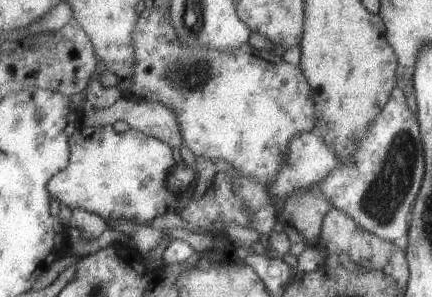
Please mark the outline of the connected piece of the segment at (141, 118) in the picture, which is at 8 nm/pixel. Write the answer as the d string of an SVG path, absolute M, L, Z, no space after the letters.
M120 97L111 107L97 109L94 106L90 106L90 108L84 109L84 113L83 120L86 130L94 127L98 128L99 126L116 124L118 120L124 120L132 129L138 129L144 132L144 134L156 137L168 143L172 148L178 148L180 144L184 143L176 111L162 102L144 102L138 104L138 102L132 102L132 100L126 100L126 98Z

